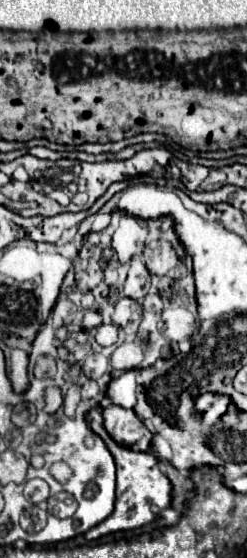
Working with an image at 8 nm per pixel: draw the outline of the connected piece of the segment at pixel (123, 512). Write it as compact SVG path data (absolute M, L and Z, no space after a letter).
M93 425L93 431L105 441L107 449L111 451L115 465L117 465L117 501L115 501L115 511L99 525L89 529L85 533L85 539L99 539L103 535L115 533L115 531L127 531L127 529L137 529L155 519L157 509L165 509L171 503L171 483L169 479L159 471L159 463L151 453L141 453L141 451L131 451L127 447L119 447L105 431L103 425Z

